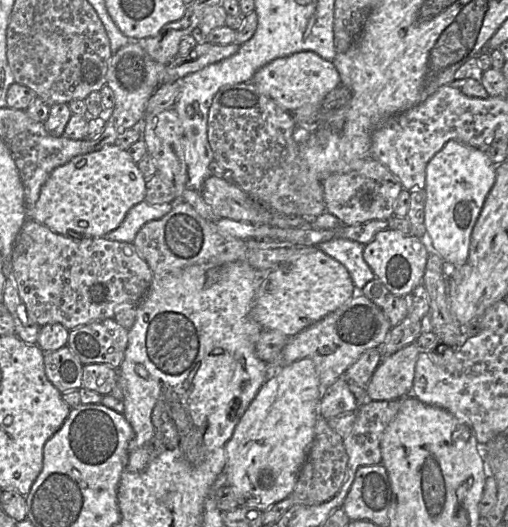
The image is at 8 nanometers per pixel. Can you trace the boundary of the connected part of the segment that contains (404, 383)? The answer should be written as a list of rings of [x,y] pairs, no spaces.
[[[414,342],[383,357],[367,384],[368,400],[387,401],[412,395],[415,364],[420,352]]]

